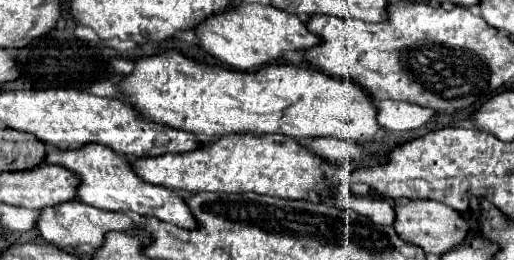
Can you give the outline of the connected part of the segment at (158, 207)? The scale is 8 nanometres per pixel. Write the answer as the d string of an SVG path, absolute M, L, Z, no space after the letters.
M86 145L76 151L60 151L60 149L50 149L46 155L46 163L56 163L64 165L66 169L74 171L82 183L78 191L78 199L84 201L86 205L104 209L104 211L134 211L144 217L156 217L164 223L172 223L182 229L198 229L198 221L192 217L188 203L184 197L180 197L176 191L170 191L162 185L152 185L146 183L136 175L132 169L130 161L122 155L116 155L112 149L104 145Z

